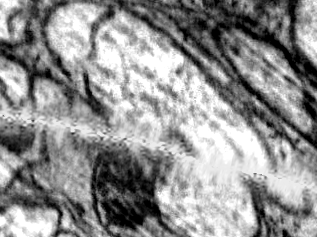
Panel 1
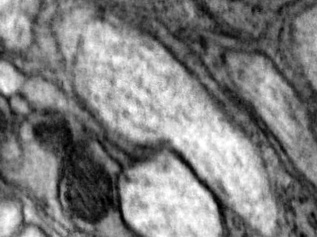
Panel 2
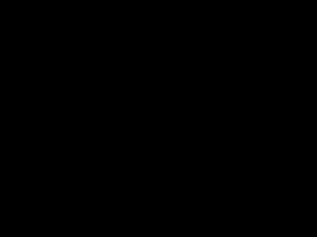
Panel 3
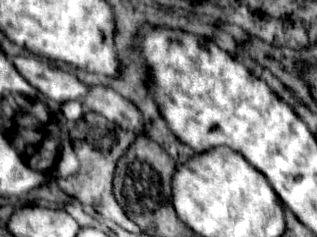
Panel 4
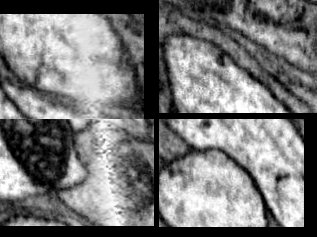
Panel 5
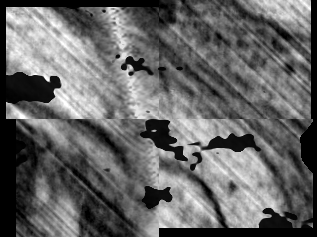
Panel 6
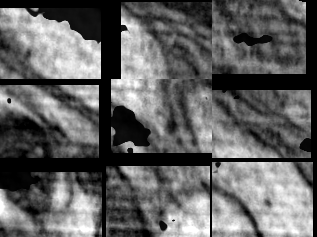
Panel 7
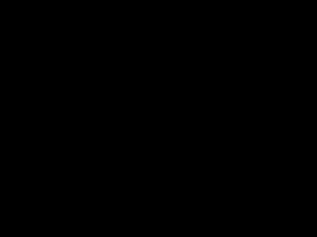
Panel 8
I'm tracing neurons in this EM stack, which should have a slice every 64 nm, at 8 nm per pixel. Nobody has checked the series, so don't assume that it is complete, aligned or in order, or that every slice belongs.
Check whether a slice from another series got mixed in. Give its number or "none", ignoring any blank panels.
none

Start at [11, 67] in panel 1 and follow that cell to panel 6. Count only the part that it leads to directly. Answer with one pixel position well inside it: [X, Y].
[59, 133]

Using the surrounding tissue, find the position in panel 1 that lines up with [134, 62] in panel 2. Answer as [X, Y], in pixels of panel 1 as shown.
[146, 59]

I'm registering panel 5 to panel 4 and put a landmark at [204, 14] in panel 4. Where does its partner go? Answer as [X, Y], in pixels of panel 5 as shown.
[211, 15]

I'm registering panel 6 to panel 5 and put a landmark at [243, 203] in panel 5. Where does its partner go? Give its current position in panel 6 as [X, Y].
[195, 214]

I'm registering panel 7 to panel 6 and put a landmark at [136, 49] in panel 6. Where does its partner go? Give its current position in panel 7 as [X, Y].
[187, 49]

